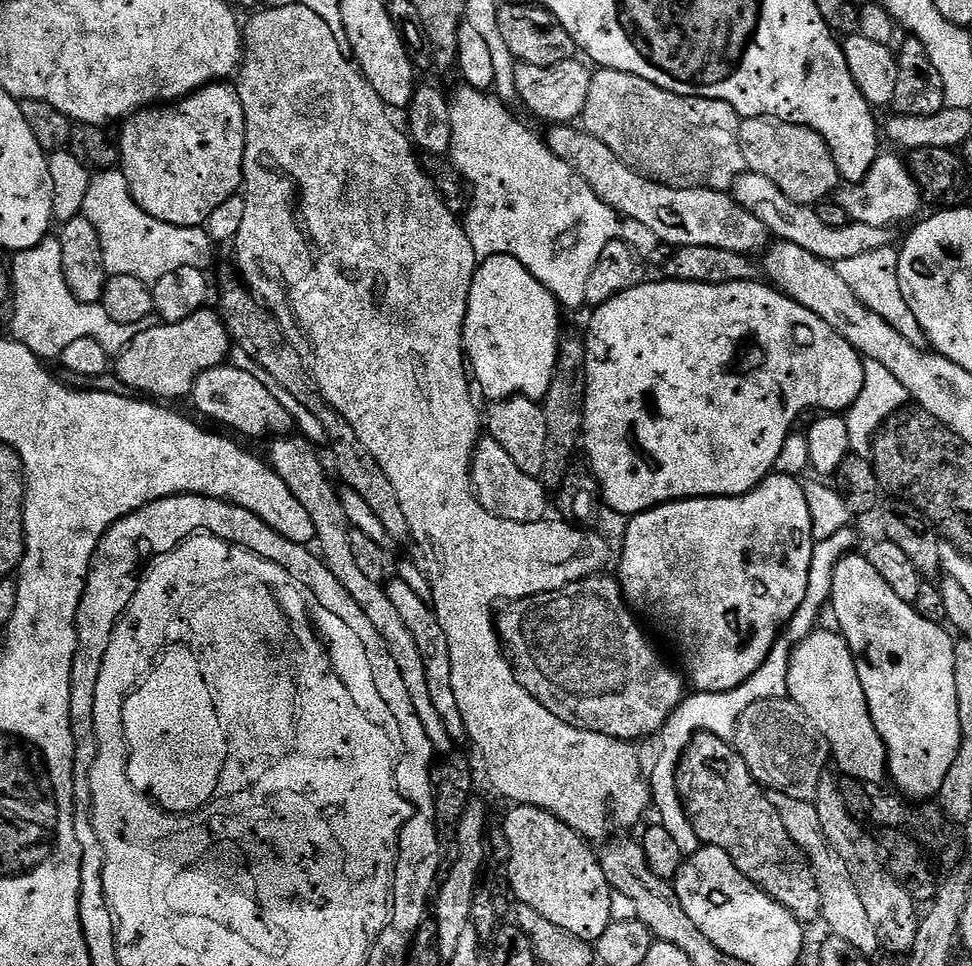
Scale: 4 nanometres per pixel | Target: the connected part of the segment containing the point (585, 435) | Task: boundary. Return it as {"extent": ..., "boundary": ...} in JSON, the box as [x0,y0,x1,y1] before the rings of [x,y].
{"extent":[582,278,866,518],"boundary":[[[660,278],[657,284],[647,284],[641,282],[628,288],[625,292],[619,292],[614,298],[610,298],[605,304],[595,305],[592,317],[588,320],[588,333],[583,333],[582,339],[586,346],[586,398],[584,399],[584,430],[582,433],[583,451],[588,451],[588,464],[593,476],[596,478],[596,487],[598,489],[599,499],[608,508],[613,508],[618,515],[623,518],[631,518],[637,516],[640,512],[649,512],[651,508],[659,508],[662,504],[671,504],[674,500],[694,500],[697,498],[711,498],[714,496],[745,496],[747,492],[753,492],[759,484],[775,469],[778,462],[778,454],[782,450],[782,442],[786,442],[786,438],[793,431],[792,423],[803,414],[807,408],[820,408],[824,414],[844,414],[848,408],[856,401],[858,394],[862,394],[862,386],[866,375],[865,361],[854,346],[850,346],[850,342],[846,342],[846,338],[842,338],[830,326],[826,326],[826,322],[822,322],[822,318],[818,318],[818,314],[814,314],[810,310],[806,310],[806,306],[802,306],[798,302],[794,302],[789,296],[777,290],[775,287],[769,286],[767,283],[760,284],[756,280],[750,282],[730,282],[729,284],[691,284],[690,282],[682,282],[681,280],[670,280]]]}

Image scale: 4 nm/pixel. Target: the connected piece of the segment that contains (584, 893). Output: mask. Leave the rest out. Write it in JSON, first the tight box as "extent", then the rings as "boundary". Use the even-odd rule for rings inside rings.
{"extent":[504,806,613,942],"boundary":[[[516,806],[511,810],[513,812],[504,820],[504,836],[508,839],[508,880],[512,883],[513,894],[517,896],[515,899],[530,906],[530,910],[538,910],[546,922],[554,922],[554,926],[578,938],[589,942],[602,938],[606,926],[613,922],[610,914],[613,891],[606,882],[606,874],[602,874],[597,853],[588,849],[591,848],[589,841],[545,808]]]}

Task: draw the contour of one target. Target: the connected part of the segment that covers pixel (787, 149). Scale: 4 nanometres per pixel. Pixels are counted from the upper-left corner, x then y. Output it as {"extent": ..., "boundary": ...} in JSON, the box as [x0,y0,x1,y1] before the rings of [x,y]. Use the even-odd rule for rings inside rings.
{"extent":[740,116,841,206],"boundary":[[[763,116],[744,118],[740,121],[740,145],[745,169],[754,175],[770,178],[790,202],[815,206],[827,201],[831,197],[828,195],[841,187],[840,171],[834,166],[830,146],[806,126]]]}

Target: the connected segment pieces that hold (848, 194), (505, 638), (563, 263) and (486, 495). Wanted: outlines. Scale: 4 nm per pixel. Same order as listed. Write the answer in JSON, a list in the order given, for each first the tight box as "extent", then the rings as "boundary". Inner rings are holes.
[{"extent":[838,154,922,228],"boundary":[[[881,154],[877,156],[870,174],[862,178],[862,182],[847,185],[839,193],[838,203],[842,206],[842,210],[846,210],[849,221],[892,228],[903,220],[910,219],[919,208],[922,208],[922,197],[907,163],[901,157],[899,160],[896,156]]]},{"extent":[498,575,686,742],"boundary":[[[608,575],[588,576],[561,592],[511,601],[498,616],[500,643],[512,664],[516,681],[546,706],[550,714],[575,728],[606,734],[615,740],[637,742],[643,736],[655,737],[663,728],[686,695],[686,680],[677,669],[676,673],[666,661],[660,660],[655,646],[640,629],[641,621],[624,599],[619,579]]]},{"extent":[450,86,661,309],"boundary":[[[471,86],[463,87],[458,89],[456,93],[451,93],[450,96],[452,105],[452,113],[450,114],[452,151],[450,159],[456,165],[456,169],[460,171],[460,175],[464,177],[465,185],[470,189],[470,207],[466,212],[468,220],[465,219],[463,221],[463,226],[464,231],[467,232],[470,238],[470,246],[474,246],[474,254],[477,261],[485,260],[491,256],[518,258],[518,262],[522,262],[522,266],[526,266],[526,270],[530,270],[530,274],[534,274],[534,278],[538,278],[538,282],[542,282],[542,286],[546,286],[546,290],[550,290],[556,295],[556,300],[560,303],[561,309],[583,309],[586,305],[586,278],[590,278],[590,270],[594,270],[594,266],[598,262],[598,254],[602,254],[602,250],[606,250],[608,244],[619,242],[641,257],[643,257],[642,255],[651,257],[661,247],[661,242],[654,234],[654,230],[650,230],[647,226],[642,226],[642,222],[634,222],[634,218],[619,216],[614,209],[606,206],[606,202],[602,202],[602,198],[598,198],[598,194],[594,194],[594,190],[590,190],[587,182],[572,167],[566,162],[562,162],[562,158],[558,158],[548,149],[547,143],[541,137],[539,140],[522,121],[516,120],[514,113],[508,112],[509,105],[505,101],[489,94],[487,91]]]},{"extent":[472,438,549,524],"boundary":[[[481,438],[476,442],[472,455],[472,491],[486,511],[503,520],[533,524],[549,515],[549,493],[543,483],[537,477],[522,474],[510,454],[506,454],[506,450],[502,450],[502,446],[498,446],[498,442],[491,438]]]}]

